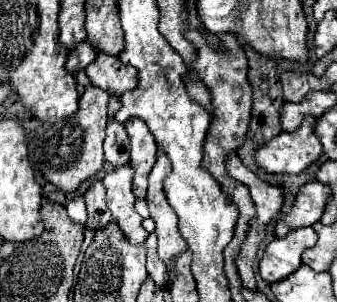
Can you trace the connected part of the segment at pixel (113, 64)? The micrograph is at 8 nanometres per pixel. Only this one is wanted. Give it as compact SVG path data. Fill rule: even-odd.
M99 53L85 73L95 87L107 91L109 95L123 95L125 91L137 87L137 69L123 65L119 57L111 57L107 53Z

